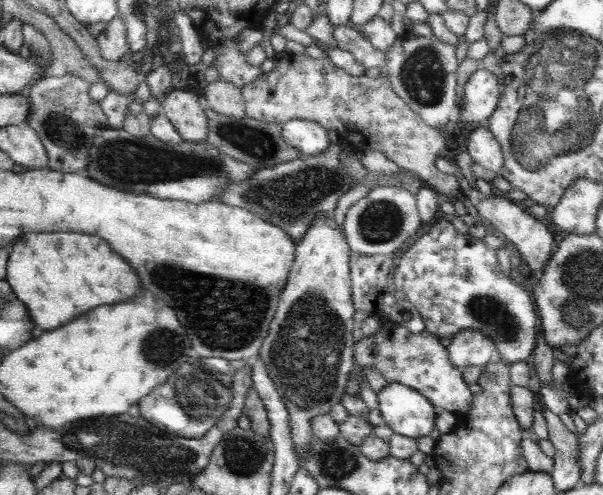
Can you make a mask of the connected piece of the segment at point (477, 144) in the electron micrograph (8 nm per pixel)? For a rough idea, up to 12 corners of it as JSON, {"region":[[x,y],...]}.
{"region":[[484,125],[467,132],[473,162],[497,175],[503,163],[497,140]]}

